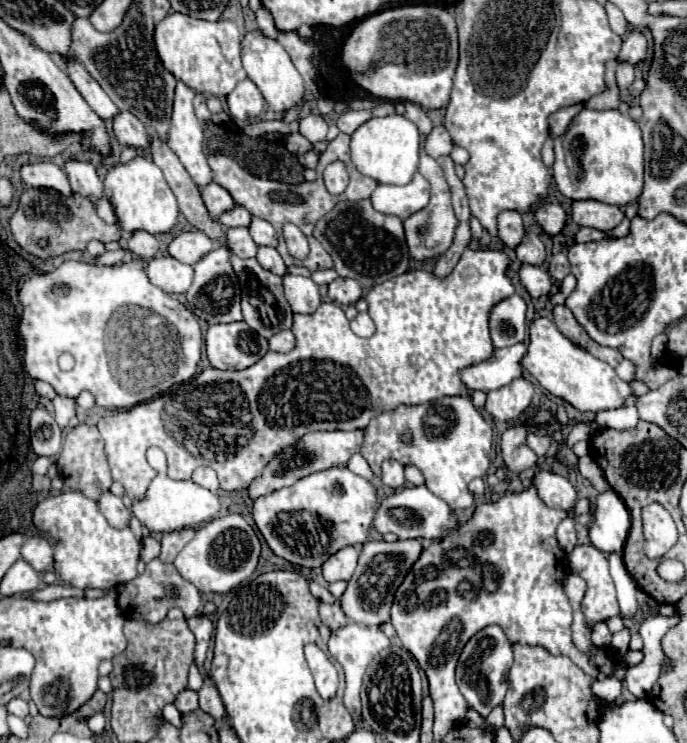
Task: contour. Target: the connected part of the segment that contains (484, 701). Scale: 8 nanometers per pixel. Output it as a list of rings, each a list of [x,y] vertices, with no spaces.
[[[488,625],[484,629],[480,629],[464,647],[460,659],[458,659],[458,667],[456,667],[456,683],[460,687],[460,693],[464,695],[464,699],[468,701],[468,707],[478,711],[482,717],[488,717],[488,713],[496,707],[496,705],[502,705],[504,701],[504,695],[506,695],[506,689],[508,689],[508,681],[506,681],[506,675],[508,675],[508,669],[512,667],[512,643],[506,639],[504,631],[498,627],[498,625]]]

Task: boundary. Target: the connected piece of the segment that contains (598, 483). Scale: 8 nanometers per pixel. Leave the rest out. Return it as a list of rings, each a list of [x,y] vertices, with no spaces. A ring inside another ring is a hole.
[[[582,457],[580,459],[580,463],[578,463],[578,467],[580,467],[580,473],[586,477],[586,479],[590,479],[592,481],[592,485],[596,487],[596,491],[608,491],[610,487],[608,487],[608,481],[604,479],[604,473],[600,471],[600,467],[594,463],[594,459],[592,457]]]

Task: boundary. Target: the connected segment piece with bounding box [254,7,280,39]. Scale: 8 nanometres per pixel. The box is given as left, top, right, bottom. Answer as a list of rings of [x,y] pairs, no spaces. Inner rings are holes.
[[[260,7],[254,15],[256,15],[256,25],[258,25],[258,29],[260,29],[266,37],[272,37],[272,39],[278,37],[280,31],[276,28],[272,15],[270,15],[264,7]]]

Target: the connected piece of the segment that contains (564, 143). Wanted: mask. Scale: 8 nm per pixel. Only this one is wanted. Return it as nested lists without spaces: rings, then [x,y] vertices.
[[[582,109],[572,119],[568,131],[556,139],[554,153],[554,181],[558,191],[568,199],[596,199],[622,207],[634,203],[642,193],[642,133],[638,123],[620,111]]]

